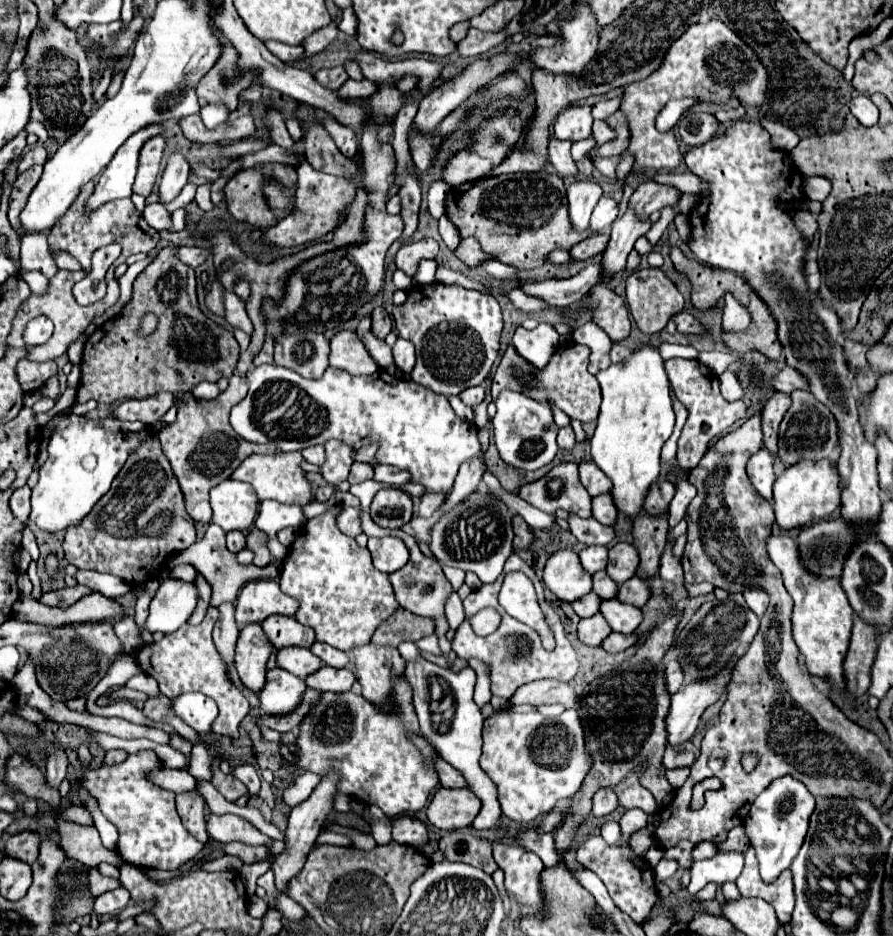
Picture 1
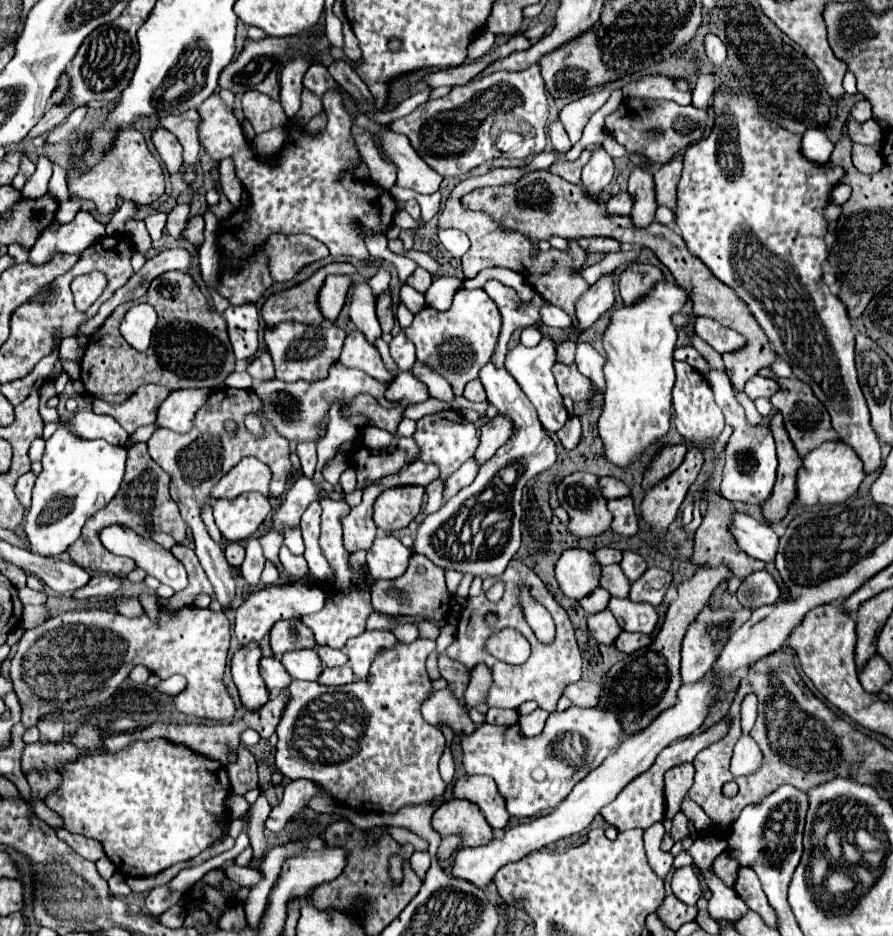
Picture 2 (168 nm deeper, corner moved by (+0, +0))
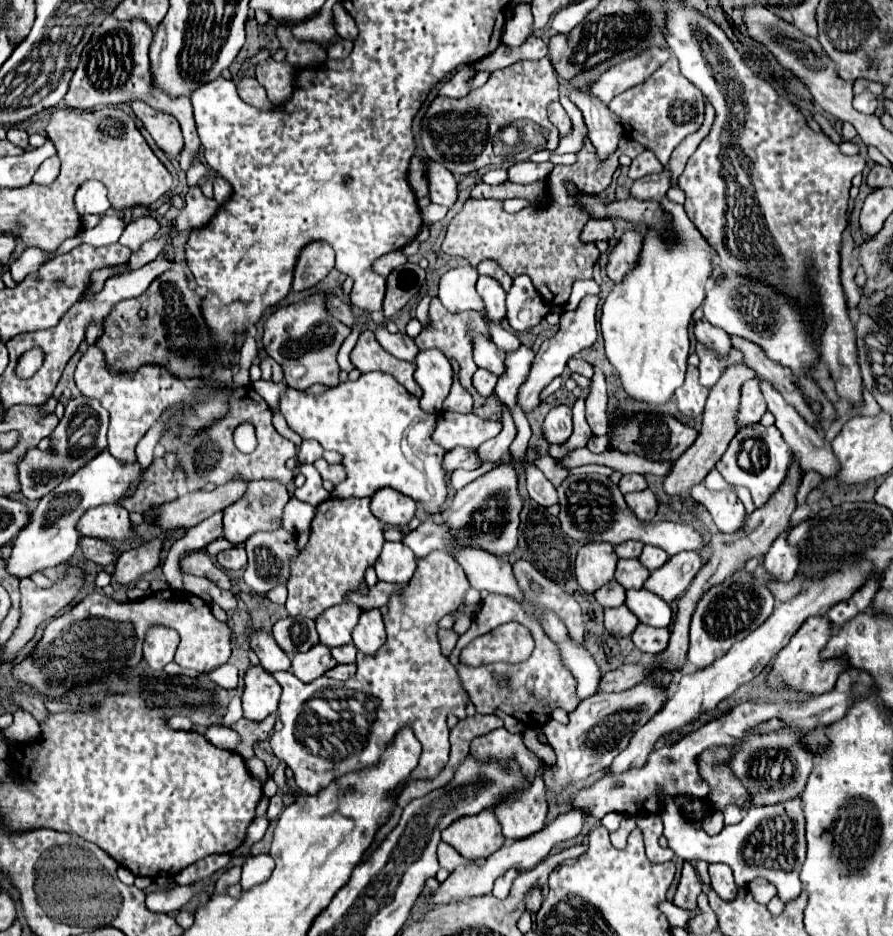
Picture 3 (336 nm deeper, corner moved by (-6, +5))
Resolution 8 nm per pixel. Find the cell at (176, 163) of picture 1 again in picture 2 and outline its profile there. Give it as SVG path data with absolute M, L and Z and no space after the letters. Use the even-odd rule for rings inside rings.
M157 127L151 135L151 141L157 149L157 153L161 155L167 171L173 175L173 173L179 173L181 171L181 165L183 165L183 159L181 159L181 153L183 153L183 147L179 143L177 137L173 137L173 133L169 133L167 129L163 127Z

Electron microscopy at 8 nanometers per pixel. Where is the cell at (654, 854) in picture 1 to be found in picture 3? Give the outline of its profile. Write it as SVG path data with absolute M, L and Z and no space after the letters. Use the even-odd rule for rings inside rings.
M709 864L709 876L711 876L711 886L713 890L725 900L735 900L739 886L733 880L731 868L727 868L727 864Z

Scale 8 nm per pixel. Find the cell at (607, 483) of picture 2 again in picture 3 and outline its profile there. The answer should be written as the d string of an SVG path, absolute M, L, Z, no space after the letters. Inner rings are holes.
M625 474L621 480L619 480L619 490L621 494L629 494L629 492L637 492L637 490L645 490L647 488L647 482L641 474Z

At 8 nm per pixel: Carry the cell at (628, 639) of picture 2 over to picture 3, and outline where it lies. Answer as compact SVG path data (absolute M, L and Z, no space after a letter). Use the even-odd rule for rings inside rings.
M639 624L633 634L631 634L633 644L641 650L641 652L649 652L649 654L659 654L667 648L669 644L669 630L667 628L651 628L647 624Z

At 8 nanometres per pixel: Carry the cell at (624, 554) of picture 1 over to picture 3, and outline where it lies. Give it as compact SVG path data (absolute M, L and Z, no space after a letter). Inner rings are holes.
M645 544L645 546L643 546L643 552L641 552L641 556L639 556L639 562L641 562L649 572L653 572L653 570L657 570L659 566L663 566L663 564L667 562L667 558L669 558L667 552L663 552L661 548Z

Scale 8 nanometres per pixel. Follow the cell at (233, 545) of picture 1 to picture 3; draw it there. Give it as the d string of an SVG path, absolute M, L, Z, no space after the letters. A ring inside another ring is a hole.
M241 546L223 550L217 554L217 562L225 568L225 570L239 570L247 566L247 552Z

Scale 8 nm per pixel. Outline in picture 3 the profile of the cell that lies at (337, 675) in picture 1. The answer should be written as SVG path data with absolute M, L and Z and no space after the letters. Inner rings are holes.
M337 664L335 668L331 668L327 672L327 676L335 678L335 680L349 680L355 674L355 670L357 670L355 664Z

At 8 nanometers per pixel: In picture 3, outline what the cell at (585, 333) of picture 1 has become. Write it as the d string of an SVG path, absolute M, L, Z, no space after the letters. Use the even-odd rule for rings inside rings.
M593 366L593 386L589 390L589 396L585 400L587 404L587 422L593 430L593 434L601 436L607 434L607 386L605 386L605 376L603 372Z

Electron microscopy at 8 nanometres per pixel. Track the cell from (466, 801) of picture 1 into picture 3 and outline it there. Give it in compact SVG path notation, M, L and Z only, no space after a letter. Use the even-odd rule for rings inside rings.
M483 810L475 816L457 818L441 832L441 838L467 860L485 858L499 850L505 842L499 822L489 810Z

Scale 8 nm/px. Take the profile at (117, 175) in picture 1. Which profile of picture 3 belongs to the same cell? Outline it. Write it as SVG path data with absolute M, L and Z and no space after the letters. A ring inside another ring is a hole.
M27 248L15 262L11 262L13 280L21 282L27 274L37 272L43 266L43 262L47 262L51 258L53 258L53 252L47 252L43 248Z

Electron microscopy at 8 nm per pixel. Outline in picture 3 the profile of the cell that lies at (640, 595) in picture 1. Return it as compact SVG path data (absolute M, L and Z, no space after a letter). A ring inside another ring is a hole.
M681 552L671 556L661 568L653 570L651 576L645 580L643 588L661 596L665 602L673 602L677 596L681 596L693 576L699 572L703 560L697 552Z

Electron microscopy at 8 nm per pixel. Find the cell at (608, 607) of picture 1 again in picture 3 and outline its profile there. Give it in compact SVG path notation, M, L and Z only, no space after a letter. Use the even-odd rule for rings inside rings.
M627 590L625 606L631 608L631 612L639 618L641 624L665 628L671 622L671 608L665 600L661 600L657 594L651 594L649 590Z

